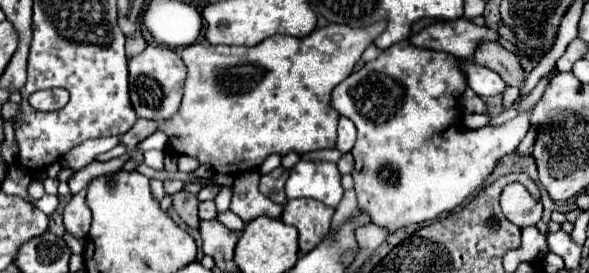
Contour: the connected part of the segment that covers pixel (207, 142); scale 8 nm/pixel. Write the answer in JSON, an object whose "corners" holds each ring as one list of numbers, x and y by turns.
{"corners":[[384,23,370,25,366,29,354,29,346,25,326,25,314,29,302,39,290,39,290,35,274,35,258,47,214,47,192,43,180,49,180,57,188,69,184,97,176,115,160,125,160,131,168,135,168,149,176,155,188,155,204,165,210,165,216,173,240,175,244,171,258,169,272,153,286,155,294,151,298,155,336,147,336,127,340,113,330,103,332,89,344,81,360,55,382,33]]}

